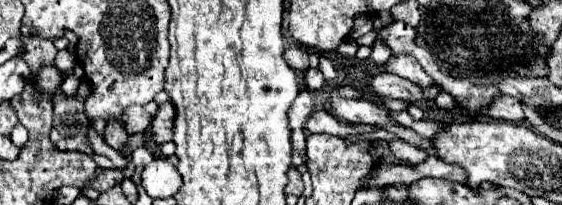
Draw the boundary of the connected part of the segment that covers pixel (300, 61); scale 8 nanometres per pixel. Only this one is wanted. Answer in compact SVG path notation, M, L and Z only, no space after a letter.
M299 46L287 48L285 54L283 54L283 58L285 58L285 62L287 62L293 70L297 70L297 72L309 70L309 54L307 54L305 48L299 48Z

